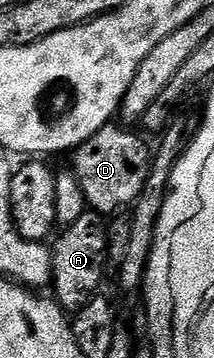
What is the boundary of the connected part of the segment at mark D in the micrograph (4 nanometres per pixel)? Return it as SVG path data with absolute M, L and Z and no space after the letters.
M117 122L103 126L103 130L80 144L71 156L71 171L83 186L89 208L106 218L112 218L124 208L125 211L132 209L139 194L143 194L151 167L151 148L149 152L148 146L135 133L124 132L120 126Z

